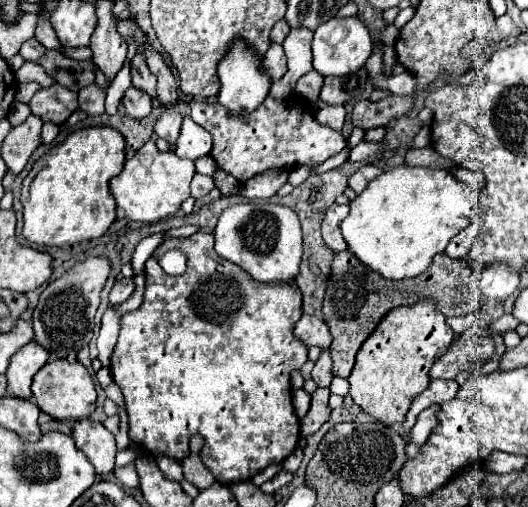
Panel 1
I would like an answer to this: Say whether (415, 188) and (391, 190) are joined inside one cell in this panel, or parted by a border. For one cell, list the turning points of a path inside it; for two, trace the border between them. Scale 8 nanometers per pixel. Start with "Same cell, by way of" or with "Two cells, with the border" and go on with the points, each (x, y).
Same cell, by way of (403, 189)

